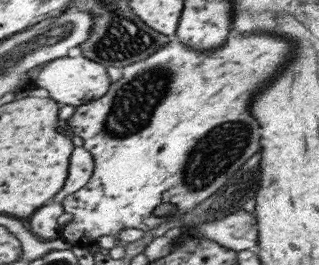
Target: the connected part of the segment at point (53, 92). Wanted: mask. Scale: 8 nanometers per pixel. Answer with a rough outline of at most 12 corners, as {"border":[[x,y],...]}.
{"border":[[85,57],[44,63],[34,81],[57,103],[77,107],[109,87]]}

